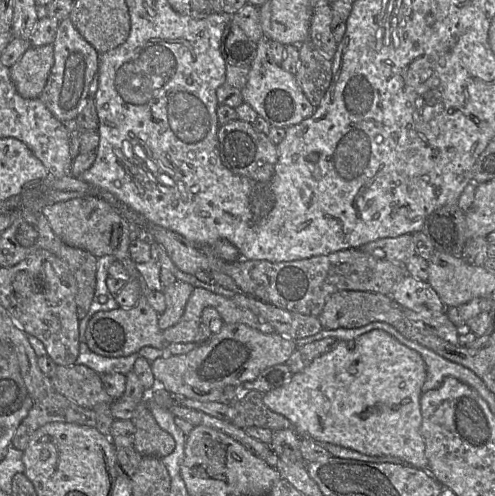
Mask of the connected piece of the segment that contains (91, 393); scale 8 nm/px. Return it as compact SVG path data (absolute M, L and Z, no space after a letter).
M57 365L50 381L55 391L85 408L114 401L103 387L100 375L86 365Z

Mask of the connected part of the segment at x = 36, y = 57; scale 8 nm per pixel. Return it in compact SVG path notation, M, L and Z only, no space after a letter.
M52 45L33 46L10 68L17 92L26 99L39 98L54 64Z

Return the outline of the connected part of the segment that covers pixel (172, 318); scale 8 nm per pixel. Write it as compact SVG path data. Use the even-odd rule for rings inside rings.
M180 280L163 287L166 309L159 316L158 325L160 329L165 330L178 323L193 290L194 286Z

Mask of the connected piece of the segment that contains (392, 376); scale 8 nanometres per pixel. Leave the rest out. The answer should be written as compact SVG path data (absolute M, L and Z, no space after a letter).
M372 330L353 340L339 341L333 350L314 359L303 371L293 374L291 381L287 385L264 393L263 402L271 411L287 418L292 429L301 438L310 438L320 444L332 444L349 448L368 456L397 457L403 464L423 470L427 468L427 458L425 457L425 443L420 433L422 423L420 397L423 393L422 386L426 380L426 374L425 363L416 351L403 345L383 330Z

